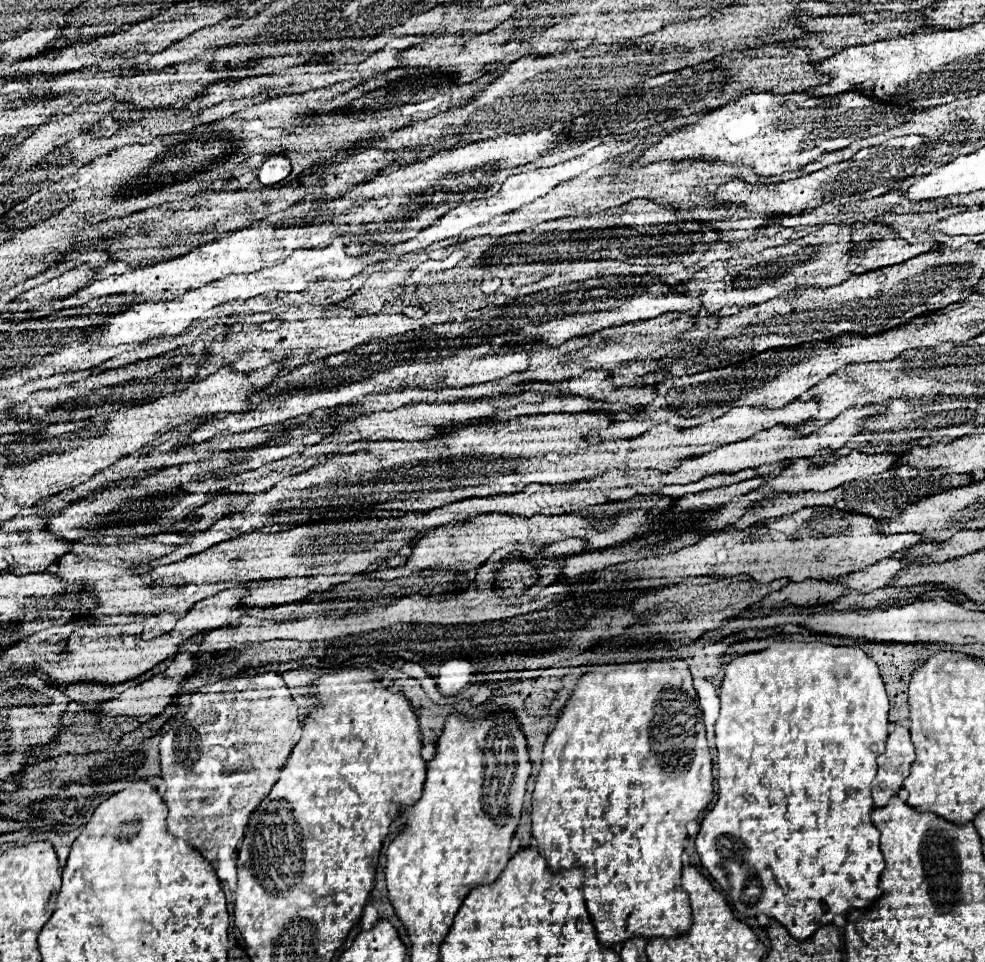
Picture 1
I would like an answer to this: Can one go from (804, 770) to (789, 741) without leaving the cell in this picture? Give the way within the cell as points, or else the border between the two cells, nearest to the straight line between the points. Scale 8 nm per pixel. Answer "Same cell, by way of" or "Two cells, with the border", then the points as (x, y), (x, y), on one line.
Same cell, by way of (800, 754)

